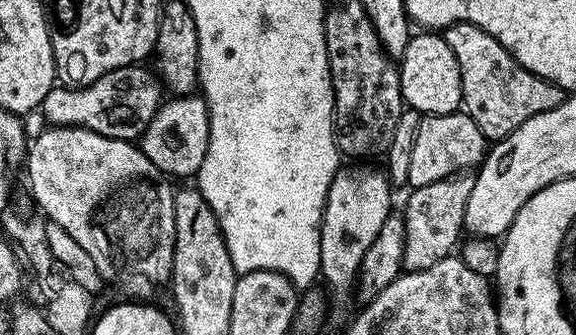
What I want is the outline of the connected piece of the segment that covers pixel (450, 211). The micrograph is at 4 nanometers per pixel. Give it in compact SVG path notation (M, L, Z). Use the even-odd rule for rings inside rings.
M464 172L433 184L416 186L410 191L412 194L407 198L407 207L401 210L405 224L404 271L429 268L437 264L437 260L448 257L460 245L465 234L465 204L469 204L469 192L473 192L474 183L474 173Z

